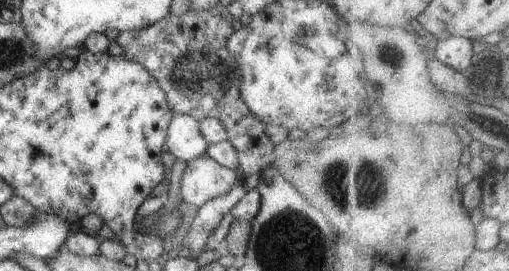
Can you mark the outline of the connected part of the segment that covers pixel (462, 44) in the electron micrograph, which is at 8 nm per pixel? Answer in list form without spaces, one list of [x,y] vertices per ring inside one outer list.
[[[451,37],[439,41],[435,57],[461,72],[475,62],[475,42],[467,37]]]

